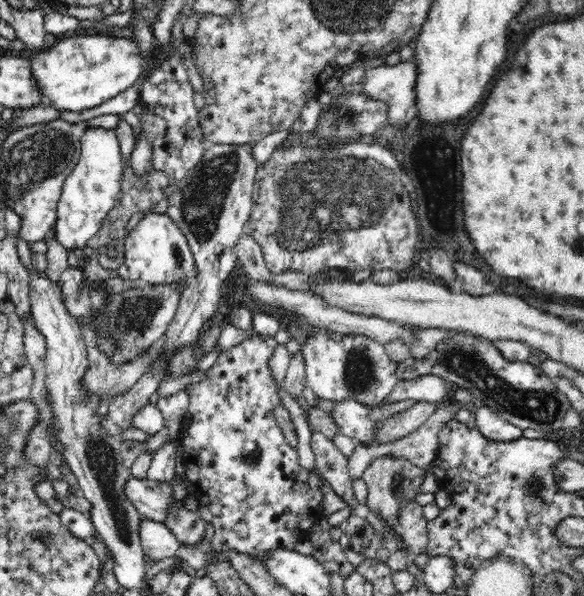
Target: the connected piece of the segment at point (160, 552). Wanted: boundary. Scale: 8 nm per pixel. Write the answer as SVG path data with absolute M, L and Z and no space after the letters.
M143 519L139 536L149 564L159 564L165 558L174 558L180 550L181 543L167 524Z

